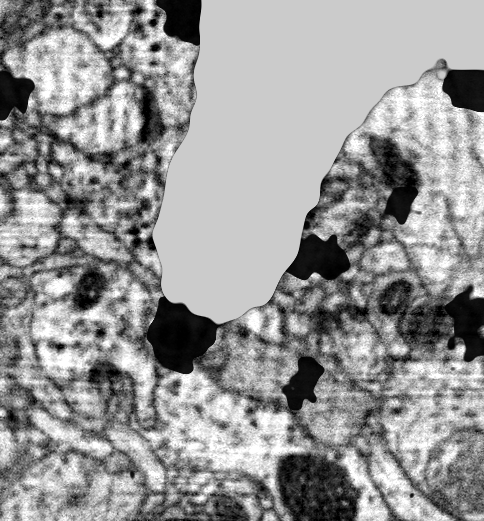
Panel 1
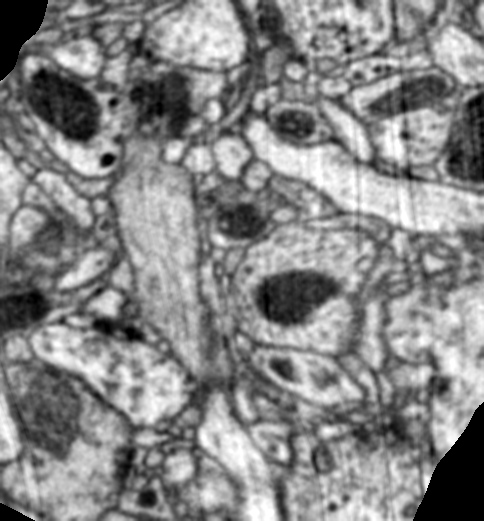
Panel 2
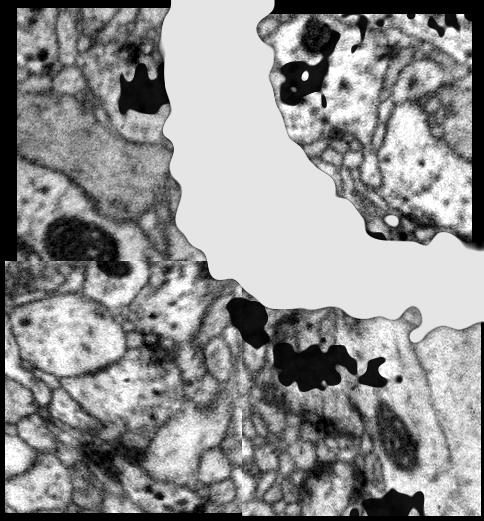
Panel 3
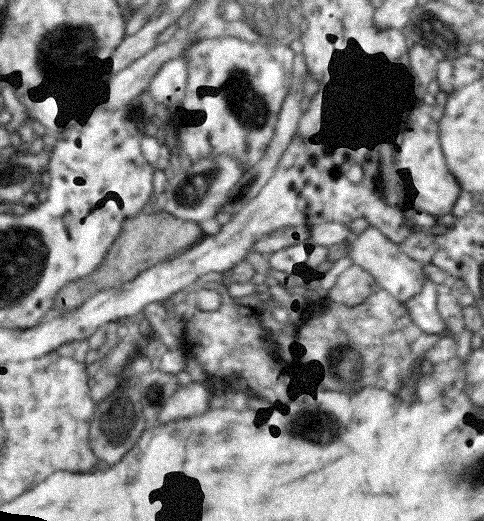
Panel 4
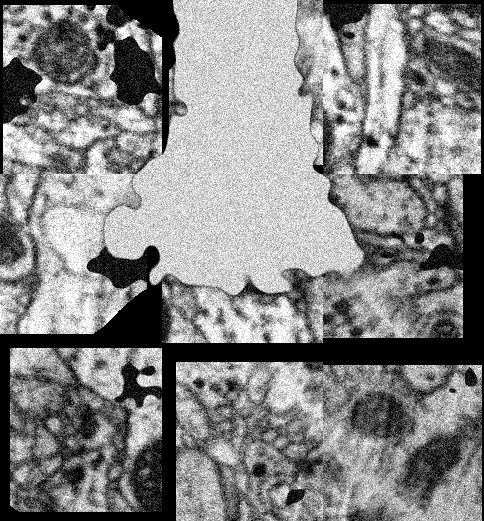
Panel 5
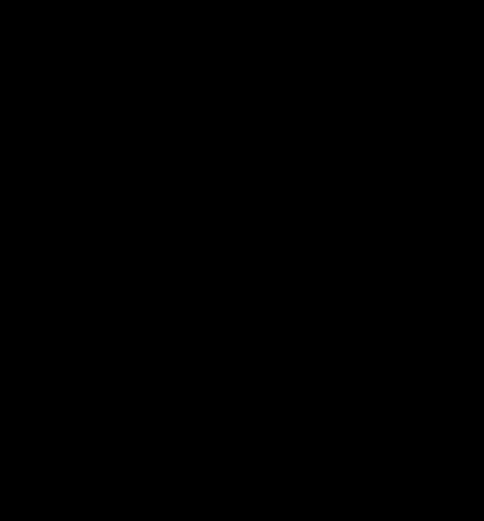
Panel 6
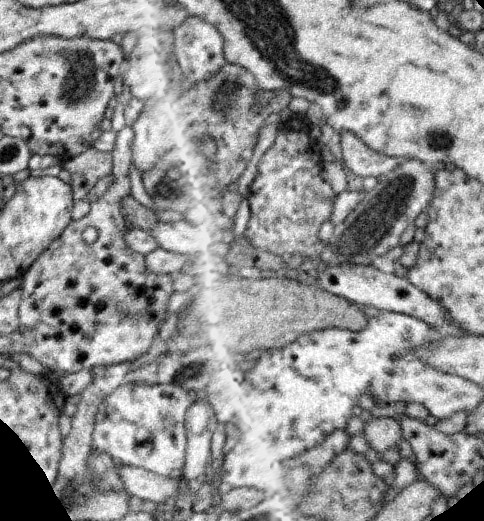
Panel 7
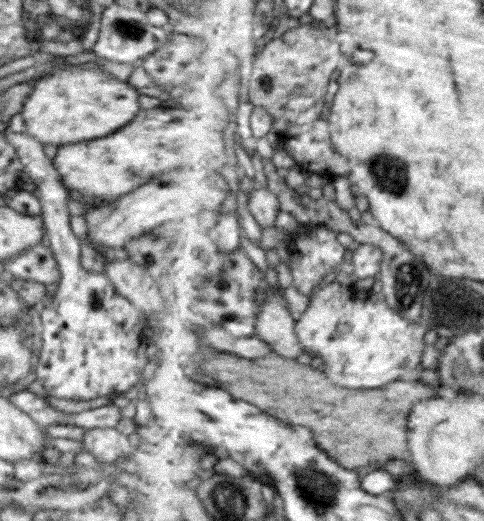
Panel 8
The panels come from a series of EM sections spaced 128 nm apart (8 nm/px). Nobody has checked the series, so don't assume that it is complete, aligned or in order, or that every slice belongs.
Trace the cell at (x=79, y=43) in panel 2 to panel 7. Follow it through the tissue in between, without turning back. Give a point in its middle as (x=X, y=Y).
(x=1, y=317)

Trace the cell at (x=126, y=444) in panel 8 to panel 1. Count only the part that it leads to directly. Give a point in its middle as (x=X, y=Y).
(x=84, y=395)

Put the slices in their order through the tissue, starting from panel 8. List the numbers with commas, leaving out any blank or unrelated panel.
8, 3, 1, 4, 5, 7, 2

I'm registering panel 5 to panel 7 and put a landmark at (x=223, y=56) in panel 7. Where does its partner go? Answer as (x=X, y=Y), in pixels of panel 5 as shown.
(x=424, y=402)

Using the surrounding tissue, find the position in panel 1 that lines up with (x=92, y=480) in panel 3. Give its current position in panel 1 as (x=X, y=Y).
(x=86, y=227)

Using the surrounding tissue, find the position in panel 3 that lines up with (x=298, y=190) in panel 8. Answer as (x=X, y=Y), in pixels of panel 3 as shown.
(x=311, y=441)

